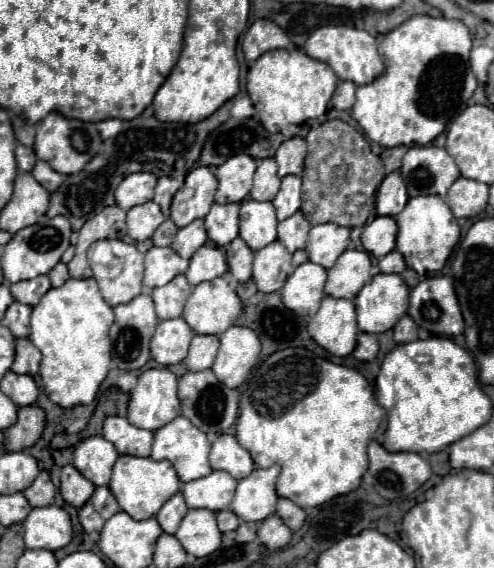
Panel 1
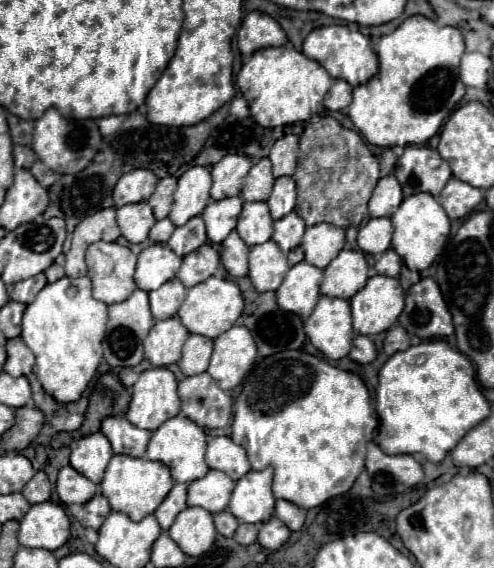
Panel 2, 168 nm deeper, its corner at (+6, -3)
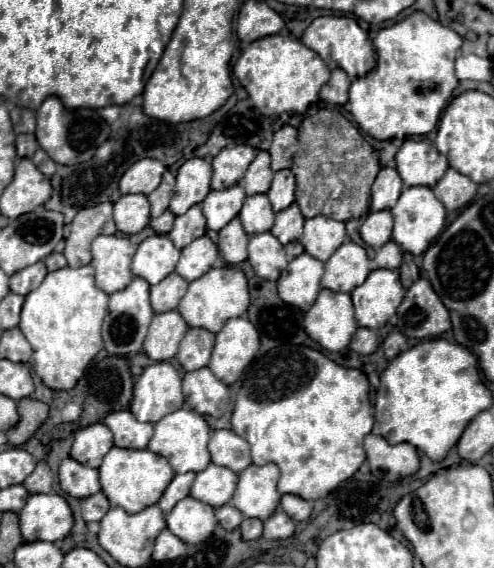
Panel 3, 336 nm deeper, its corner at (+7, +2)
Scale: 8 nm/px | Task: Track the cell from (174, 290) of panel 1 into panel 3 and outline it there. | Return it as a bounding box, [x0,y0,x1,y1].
[151,273,187,313]

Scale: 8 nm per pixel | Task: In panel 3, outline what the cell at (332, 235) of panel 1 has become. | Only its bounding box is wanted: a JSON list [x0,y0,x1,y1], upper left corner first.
[301,215,346,261]

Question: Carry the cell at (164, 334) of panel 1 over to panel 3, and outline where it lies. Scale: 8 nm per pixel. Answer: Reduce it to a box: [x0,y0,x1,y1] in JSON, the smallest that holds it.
[143,311,189,361]

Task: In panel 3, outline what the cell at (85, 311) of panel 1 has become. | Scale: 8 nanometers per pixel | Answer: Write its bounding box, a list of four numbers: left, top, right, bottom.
[19,265,109,391]

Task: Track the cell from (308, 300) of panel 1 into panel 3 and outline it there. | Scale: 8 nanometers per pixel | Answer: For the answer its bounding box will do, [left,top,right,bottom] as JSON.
[277,253,323,311]

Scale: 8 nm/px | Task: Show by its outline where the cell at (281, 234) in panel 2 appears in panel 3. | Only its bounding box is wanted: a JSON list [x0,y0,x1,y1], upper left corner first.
[271,203,305,245]

